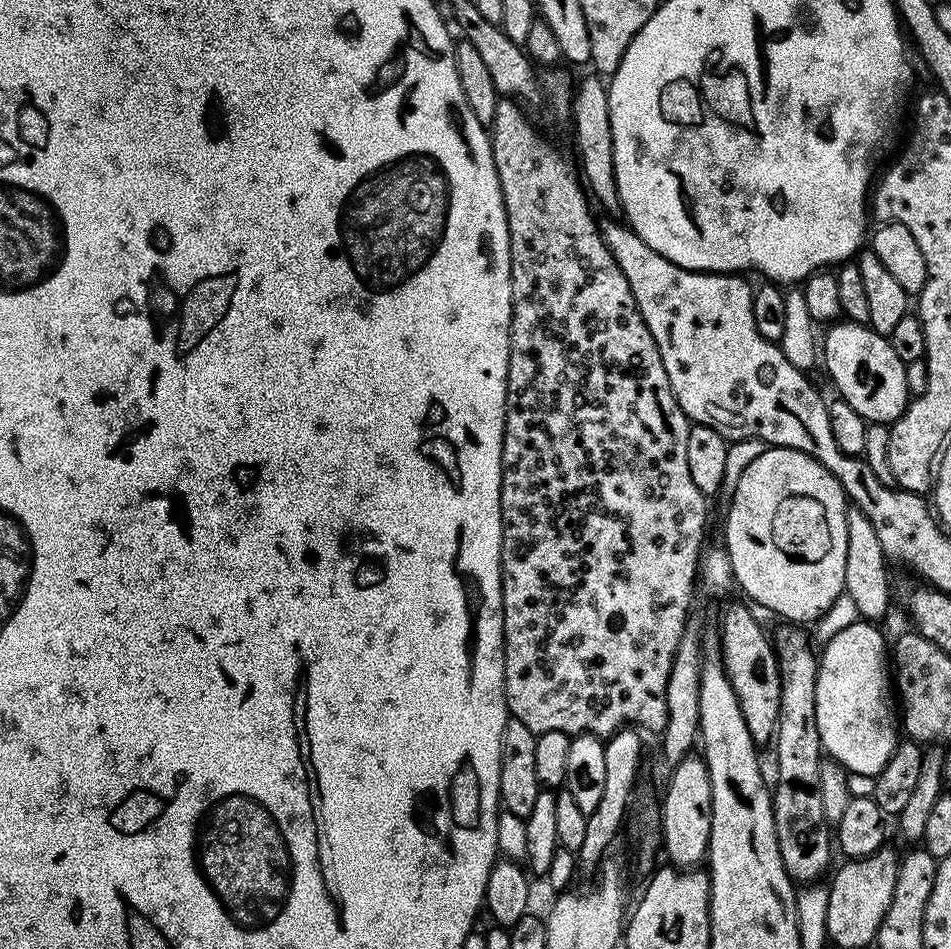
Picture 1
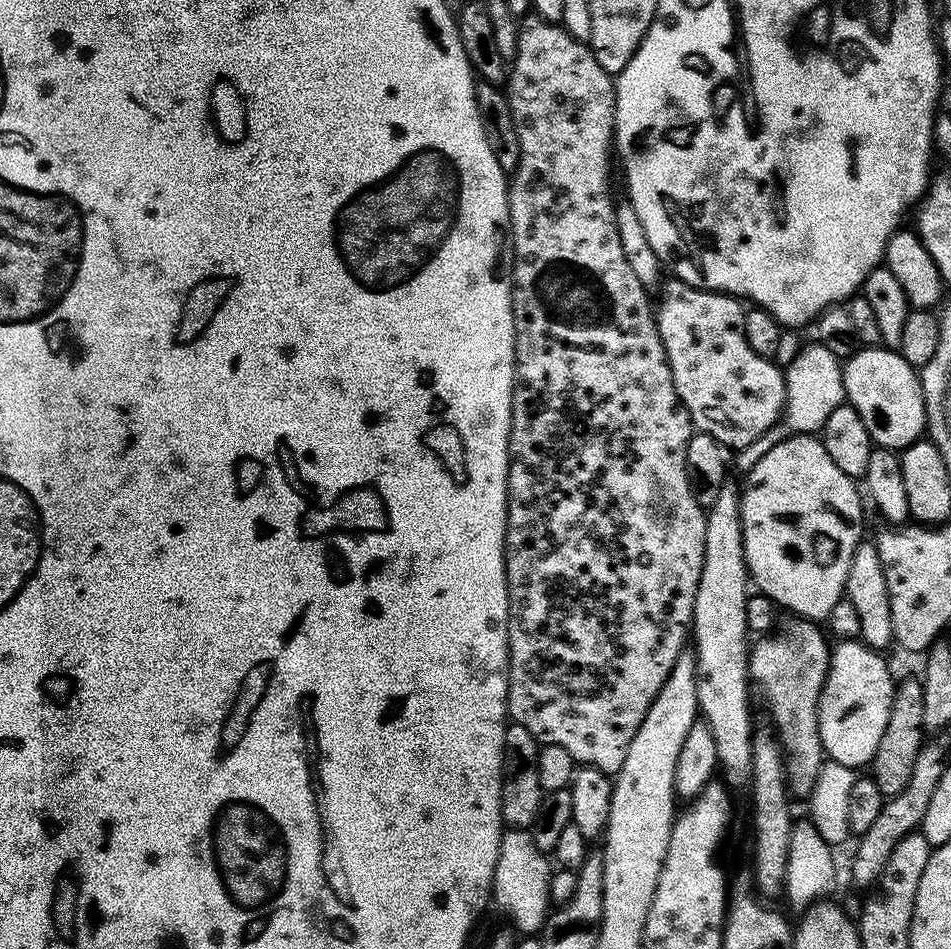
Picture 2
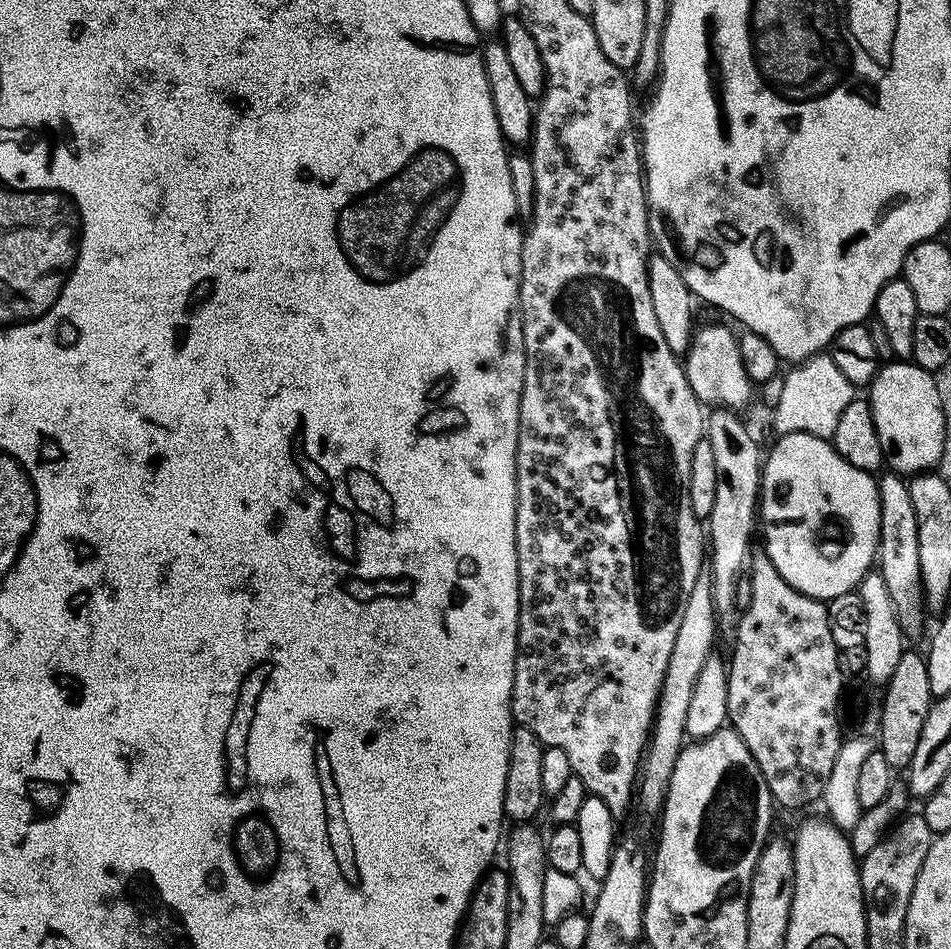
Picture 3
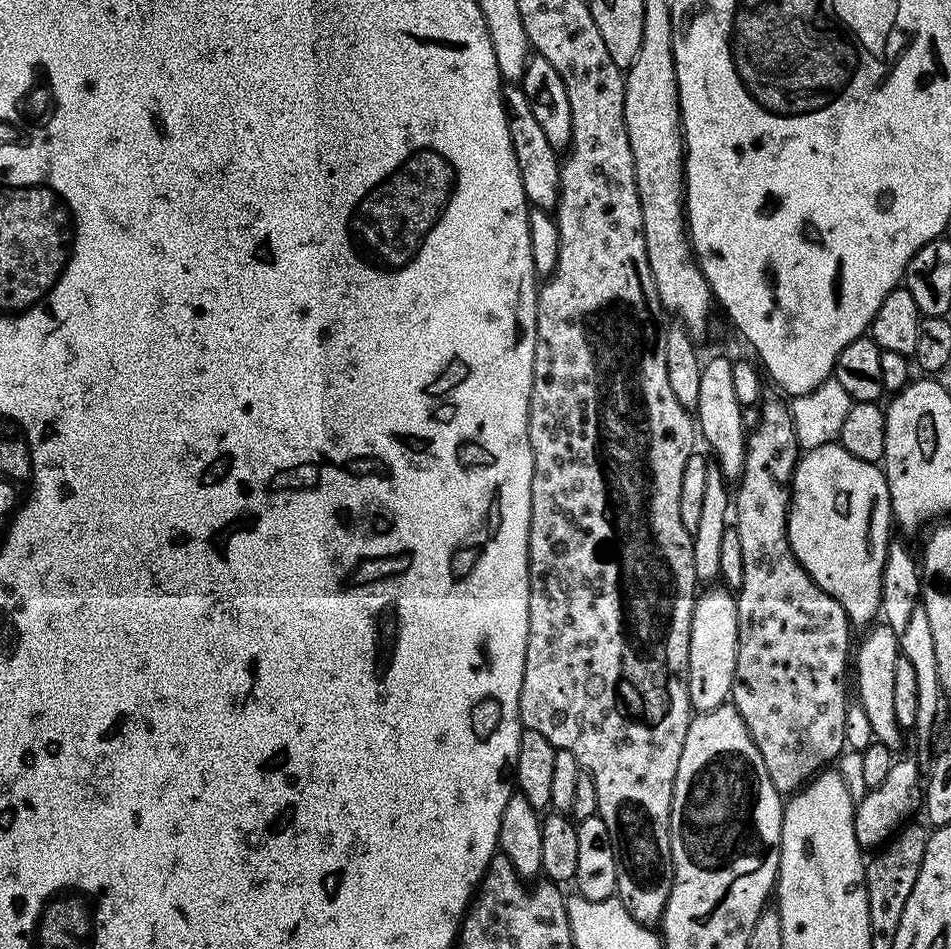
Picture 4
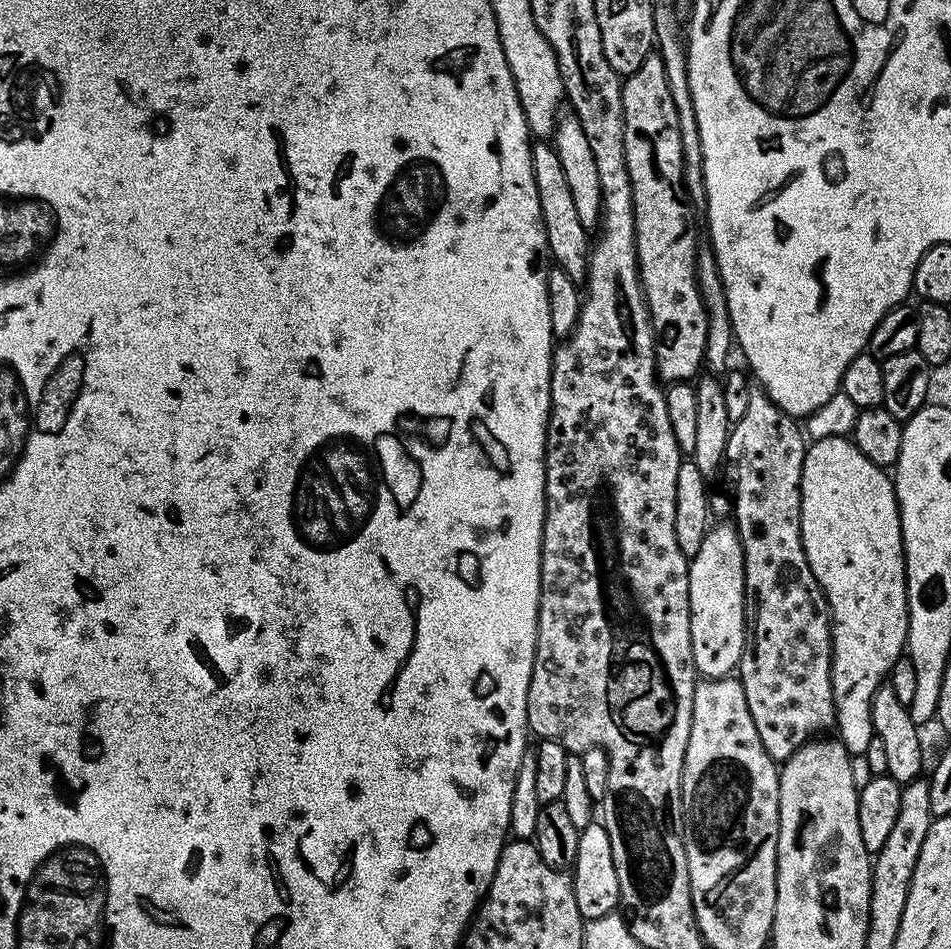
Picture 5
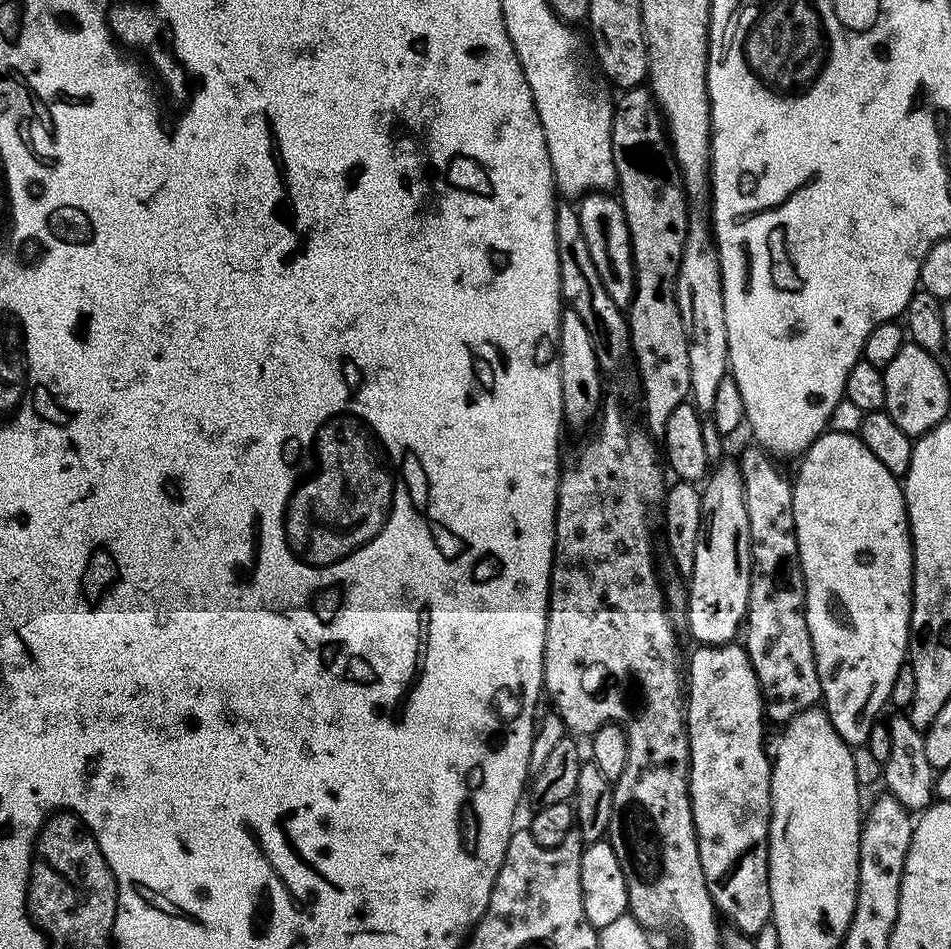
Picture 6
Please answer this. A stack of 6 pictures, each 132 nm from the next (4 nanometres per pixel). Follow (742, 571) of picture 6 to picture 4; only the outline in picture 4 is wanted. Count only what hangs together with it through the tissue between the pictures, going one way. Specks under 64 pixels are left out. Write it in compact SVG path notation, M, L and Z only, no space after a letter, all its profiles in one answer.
M718 586L709 592L701 591L696 598L690 622L690 642L688 643L688 693L696 712L709 712L729 703L734 686L734 670L738 658L738 606L736 596L728 588Z

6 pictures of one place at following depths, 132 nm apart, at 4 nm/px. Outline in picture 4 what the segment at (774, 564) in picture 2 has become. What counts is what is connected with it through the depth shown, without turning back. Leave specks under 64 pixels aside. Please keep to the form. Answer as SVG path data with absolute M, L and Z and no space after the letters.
M833 442L826 446L807 449L801 455L799 462L796 463L796 473L792 476L792 487L790 491L792 493L792 502L788 506L788 537L790 538L790 546L798 558L798 562L807 570L810 578L819 588L826 590L826 594L830 594L842 605L846 610L849 621L853 625L871 625L877 619L875 616L878 616L880 612L880 595L884 589L884 563L888 557L889 543L894 536L894 533L892 533L892 528L894 529L892 499L890 498L890 490L888 489L888 480L884 477L883 471L875 464L862 462L862 458L854 458L854 454L850 454L850 450L843 448L839 442Z

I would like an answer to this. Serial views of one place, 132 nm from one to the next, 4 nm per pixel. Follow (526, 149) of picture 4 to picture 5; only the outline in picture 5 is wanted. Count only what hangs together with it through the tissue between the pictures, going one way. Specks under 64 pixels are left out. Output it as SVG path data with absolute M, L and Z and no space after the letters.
M551 143L532 144L532 169L534 182L538 186L538 202L542 206L542 222L546 230L548 256L556 259L555 265L566 274L570 274L570 278L576 285L583 285L588 279L590 232L578 219L574 198L570 194L570 185L566 183L566 174L562 171L562 162L558 162L558 154Z

